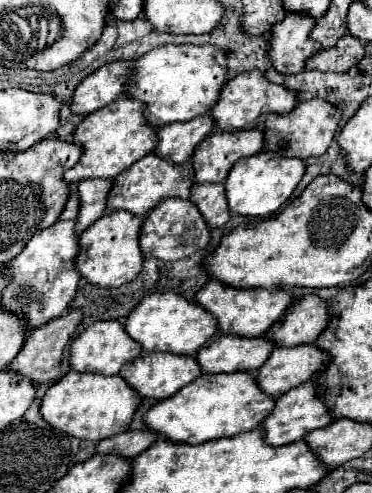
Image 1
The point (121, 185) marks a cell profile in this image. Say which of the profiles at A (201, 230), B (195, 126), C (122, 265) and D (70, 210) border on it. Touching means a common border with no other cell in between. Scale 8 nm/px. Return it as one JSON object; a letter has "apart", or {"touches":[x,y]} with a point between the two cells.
{"A":{"touches":[165,198]},"B":{"touches":[169,159]},"C":{"touches":[127,212]},"D":"apart"}

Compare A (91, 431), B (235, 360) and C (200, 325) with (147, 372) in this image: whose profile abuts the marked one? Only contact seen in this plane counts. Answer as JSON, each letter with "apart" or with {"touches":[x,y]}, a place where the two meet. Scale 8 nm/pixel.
{"A":{"touches":[129,386]},"B":{"touches":[198,365]},"C":{"touches":[169,352]}}

